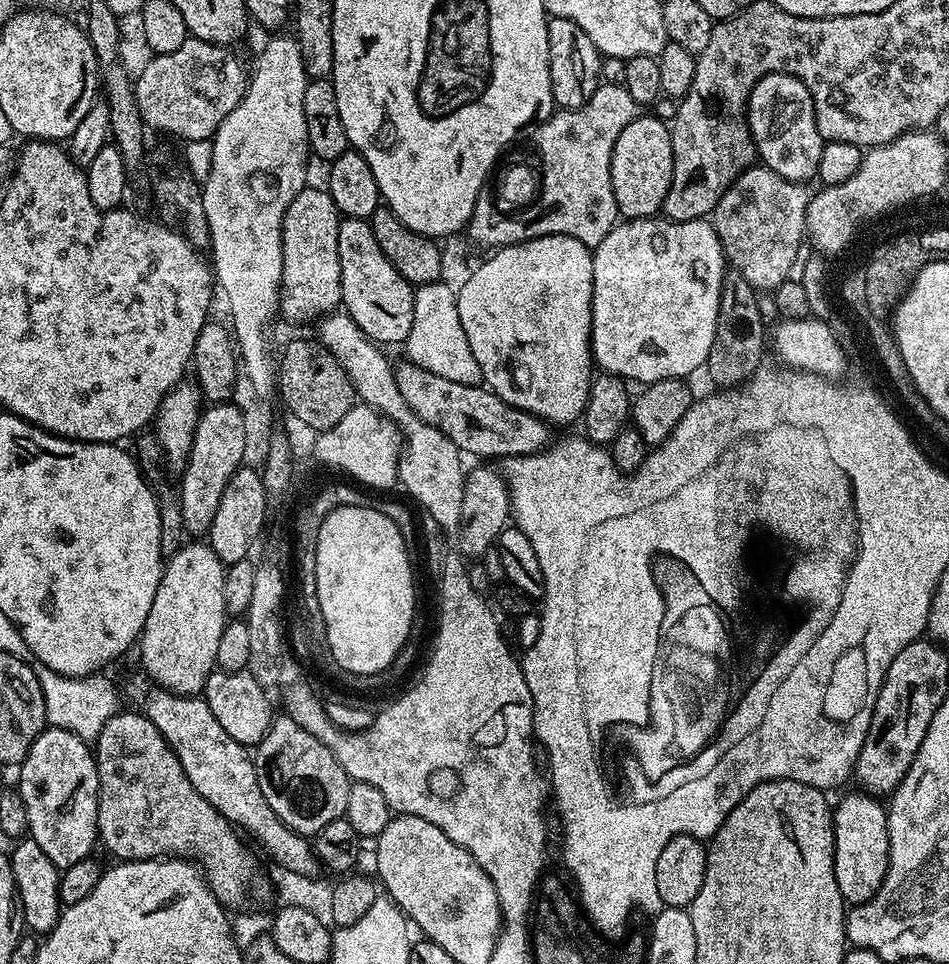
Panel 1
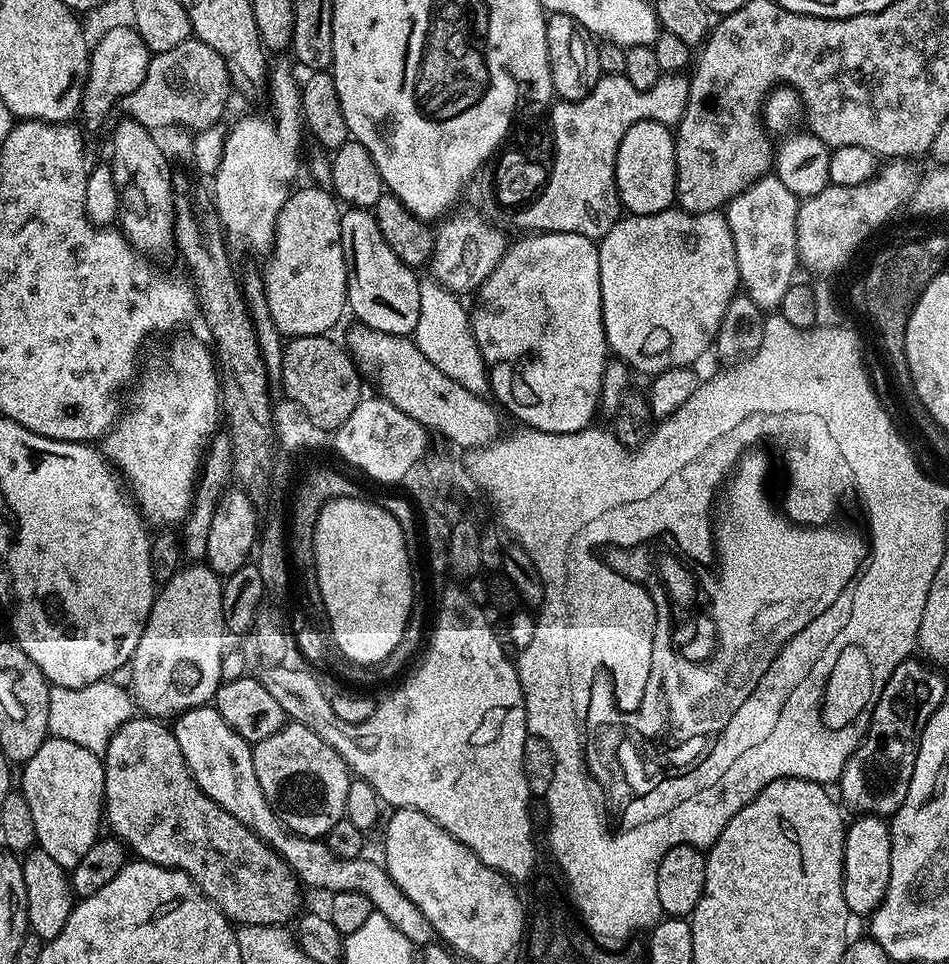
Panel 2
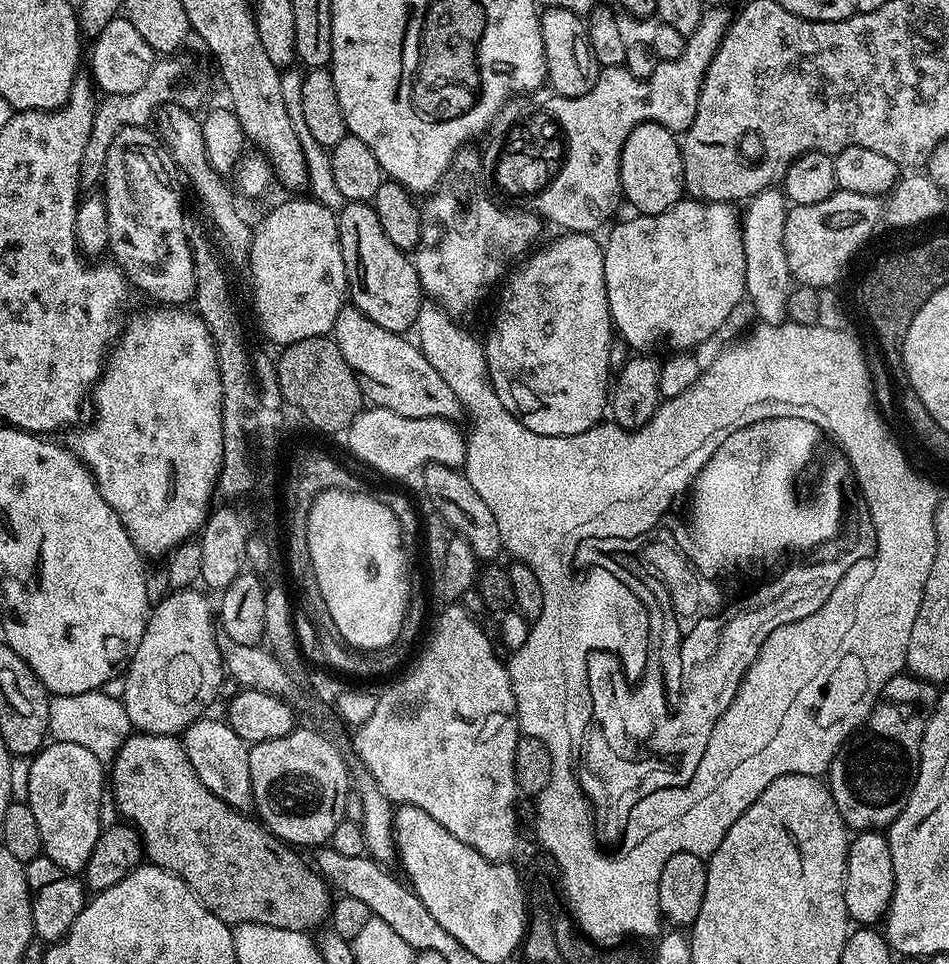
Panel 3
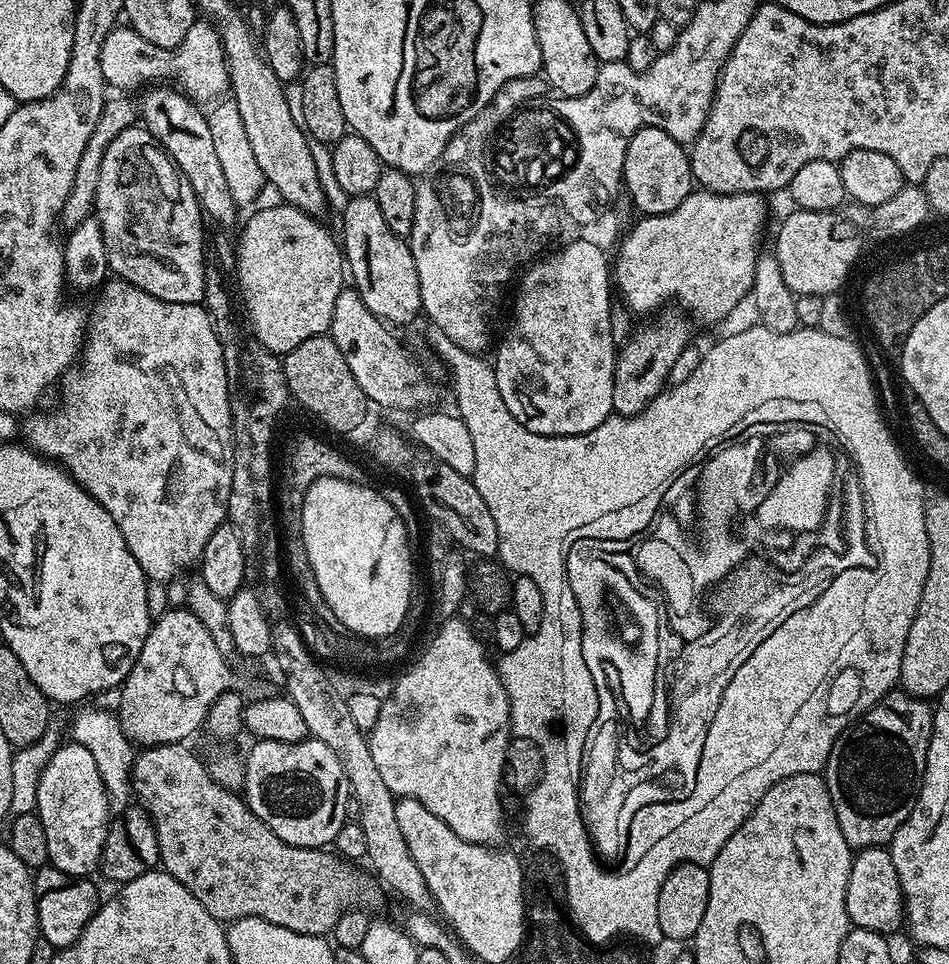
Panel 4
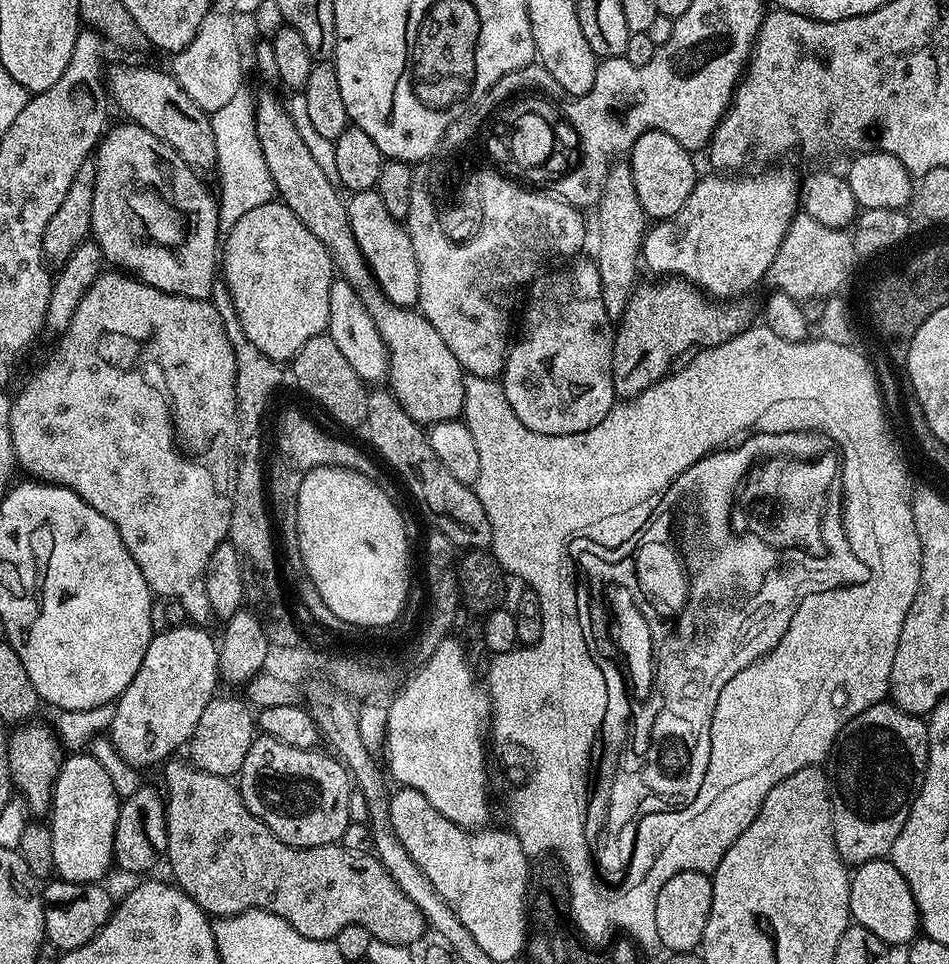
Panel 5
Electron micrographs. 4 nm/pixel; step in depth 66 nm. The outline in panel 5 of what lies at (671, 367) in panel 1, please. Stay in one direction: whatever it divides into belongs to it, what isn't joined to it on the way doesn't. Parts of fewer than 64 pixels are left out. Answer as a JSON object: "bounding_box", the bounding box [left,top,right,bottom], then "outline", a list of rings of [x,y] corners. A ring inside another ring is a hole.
{"bounding_box":[642,167,801,302],"outline":[[[773,167],[760,170],[755,174],[712,174],[697,179],[686,206],[670,220],[653,223],[643,238],[642,264],[652,272],[660,272],[664,278],[683,278],[696,285],[701,292],[712,298],[728,302],[740,298],[760,279],[767,277],[772,270],[772,263],[784,239],[792,220],[798,214],[801,203],[801,181],[788,168]]]}

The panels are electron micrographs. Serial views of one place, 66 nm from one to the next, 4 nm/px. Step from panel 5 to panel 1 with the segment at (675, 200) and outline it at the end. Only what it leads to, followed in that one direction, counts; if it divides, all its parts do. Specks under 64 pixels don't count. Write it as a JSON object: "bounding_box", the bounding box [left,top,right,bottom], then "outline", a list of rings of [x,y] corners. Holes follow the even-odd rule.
{"bounding_box":[610,114,672,220],"outline":[[[641,114],[636,117],[614,142],[614,154],[610,174],[612,193],[616,199],[617,213],[624,220],[647,220],[663,209],[664,199],[672,181],[672,134],[669,125],[655,114]]]}

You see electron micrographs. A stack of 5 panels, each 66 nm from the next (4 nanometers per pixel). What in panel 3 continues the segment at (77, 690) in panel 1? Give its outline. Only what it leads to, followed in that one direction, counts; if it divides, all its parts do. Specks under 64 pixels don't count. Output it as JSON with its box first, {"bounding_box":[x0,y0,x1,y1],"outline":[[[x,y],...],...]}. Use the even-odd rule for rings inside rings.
{"bounding_box":[48,689,132,766],"outline":[[[95,689],[80,694],[55,695],[48,706],[49,735],[55,741],[85,746],[105,766],[111,763],[120,751],[122,742],[132,732],[123,701],[106,693],[107,691]]]}

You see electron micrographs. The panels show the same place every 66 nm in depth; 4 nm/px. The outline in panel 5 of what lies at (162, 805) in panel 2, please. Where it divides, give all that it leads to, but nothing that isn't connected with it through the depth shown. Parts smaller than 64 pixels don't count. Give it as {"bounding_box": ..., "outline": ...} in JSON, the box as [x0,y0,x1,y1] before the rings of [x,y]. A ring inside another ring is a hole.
{"bounding_box":[163,758,426,946],"outline":[[[172,758],[163,765],[164,809],[166,810],[166,864],[172,867],[171,879],[209,917],[237,916],[251,908],[261,908],[282,918],[298,934],[311,940],[330,940],[348,924],[366,926],[372,939],[394,942],[405,946],[425,939],[426,925],[422,911],[398,888],[375,855],[351,852],[339,843],[313,848],[295,848],[283,844],[258,817],[250,814],[240,797],[239,787],[227,776],[215,776],[197,768],[187,759]]]}

